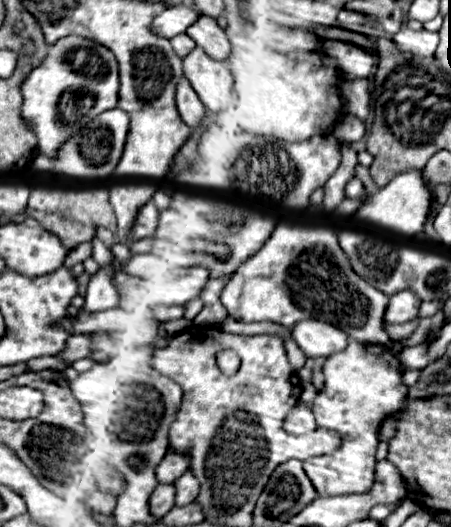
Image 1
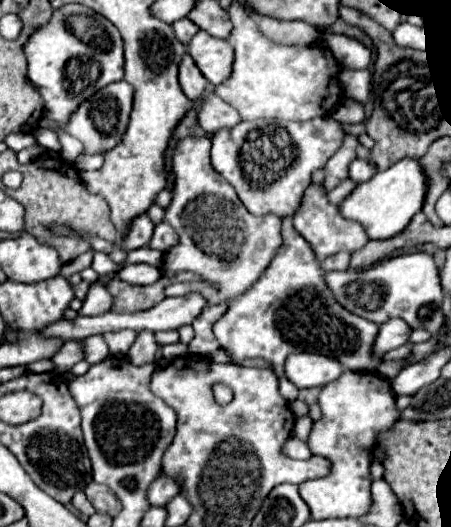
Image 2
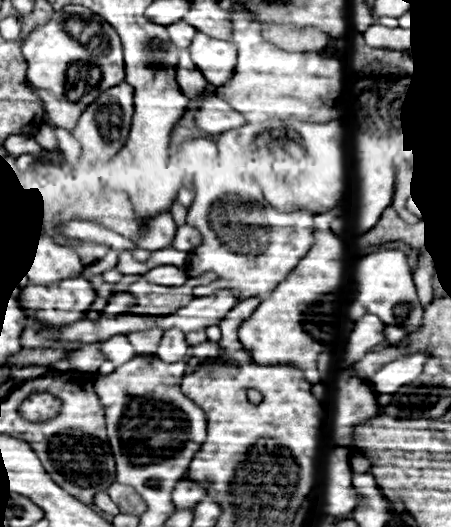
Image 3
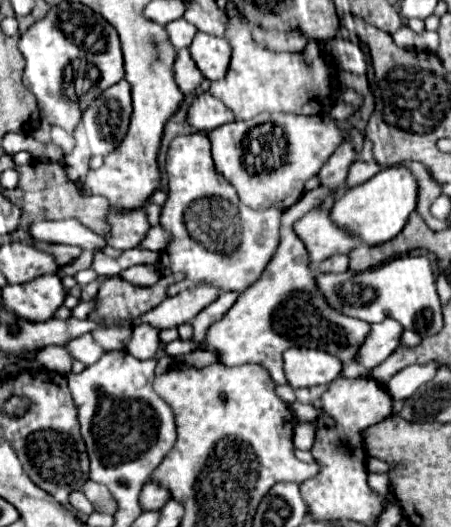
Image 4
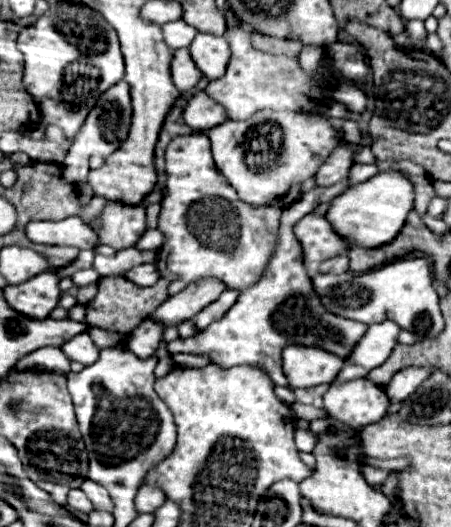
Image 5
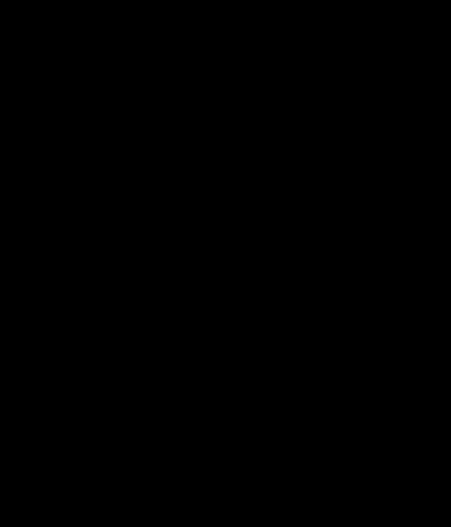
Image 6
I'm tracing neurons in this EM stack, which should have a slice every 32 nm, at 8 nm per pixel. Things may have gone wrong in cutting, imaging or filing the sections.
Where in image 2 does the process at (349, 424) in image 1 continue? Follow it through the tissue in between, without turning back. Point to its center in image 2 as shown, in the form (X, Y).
(355, 410)

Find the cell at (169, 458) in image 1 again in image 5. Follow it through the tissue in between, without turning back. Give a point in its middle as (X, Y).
(150, 498)

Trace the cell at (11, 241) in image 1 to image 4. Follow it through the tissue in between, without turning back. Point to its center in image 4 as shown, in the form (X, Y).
(20, 263)

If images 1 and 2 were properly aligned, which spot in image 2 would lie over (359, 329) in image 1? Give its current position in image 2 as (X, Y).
(353, 357)

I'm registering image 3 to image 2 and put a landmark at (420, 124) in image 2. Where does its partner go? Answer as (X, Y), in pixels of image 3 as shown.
(385, 124)

